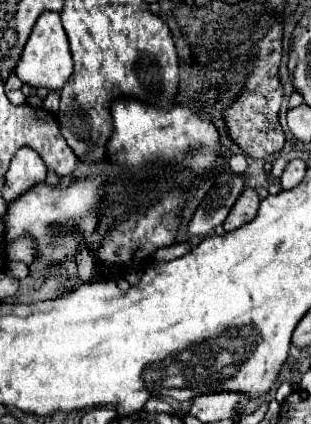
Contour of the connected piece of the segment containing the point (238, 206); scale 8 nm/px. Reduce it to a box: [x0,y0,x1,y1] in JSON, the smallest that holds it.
[223,187,259,231]

